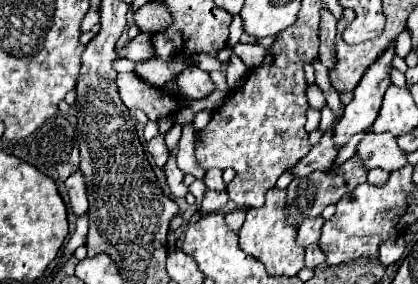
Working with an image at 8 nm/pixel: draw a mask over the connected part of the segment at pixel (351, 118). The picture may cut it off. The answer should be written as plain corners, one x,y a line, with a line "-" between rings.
388,49
376,65
370,65
368,73
364,73
360,85
354,89
354,99
344,107
344,113
334,127
332,139
336,147
344,147
354,135
366,133
376,121
384,89
390,85
392,55
394,49

